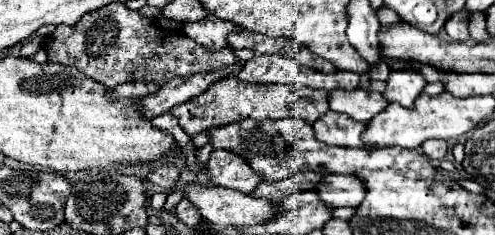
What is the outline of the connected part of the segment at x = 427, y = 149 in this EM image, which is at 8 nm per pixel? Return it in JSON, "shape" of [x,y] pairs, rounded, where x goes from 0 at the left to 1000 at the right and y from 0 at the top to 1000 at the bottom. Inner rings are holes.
{"shape":[[[859,596],[859,613],[851,613],[851,630],[871,681],[895,681],[903,655],[903,604],[899,596]]]}

